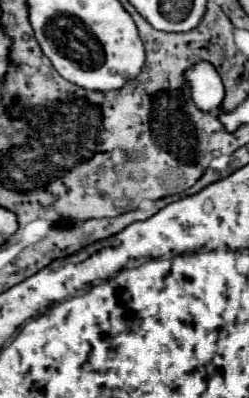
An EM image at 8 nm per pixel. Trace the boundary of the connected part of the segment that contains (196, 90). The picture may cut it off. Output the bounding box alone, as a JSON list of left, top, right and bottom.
[185,62,225,112]

